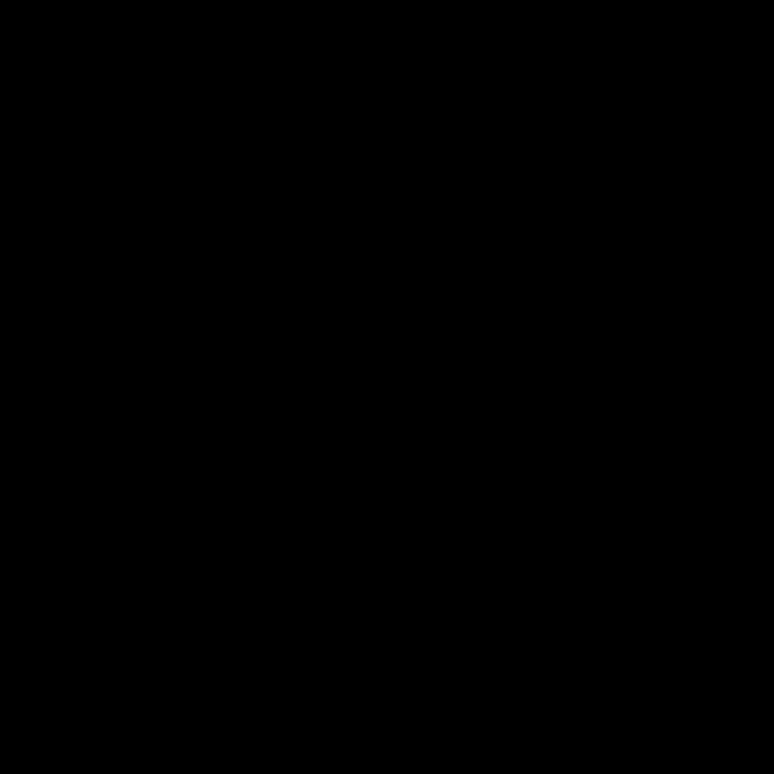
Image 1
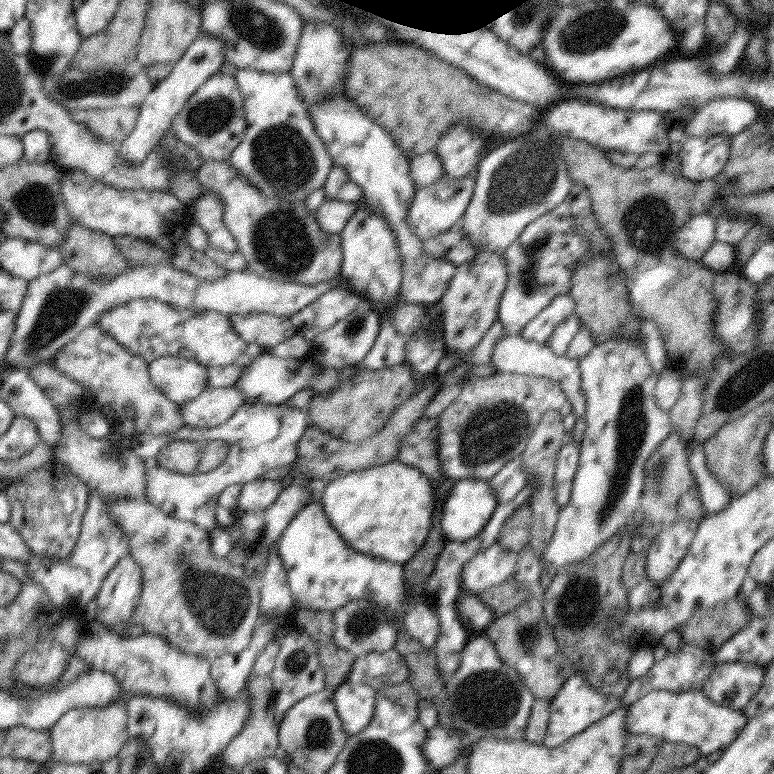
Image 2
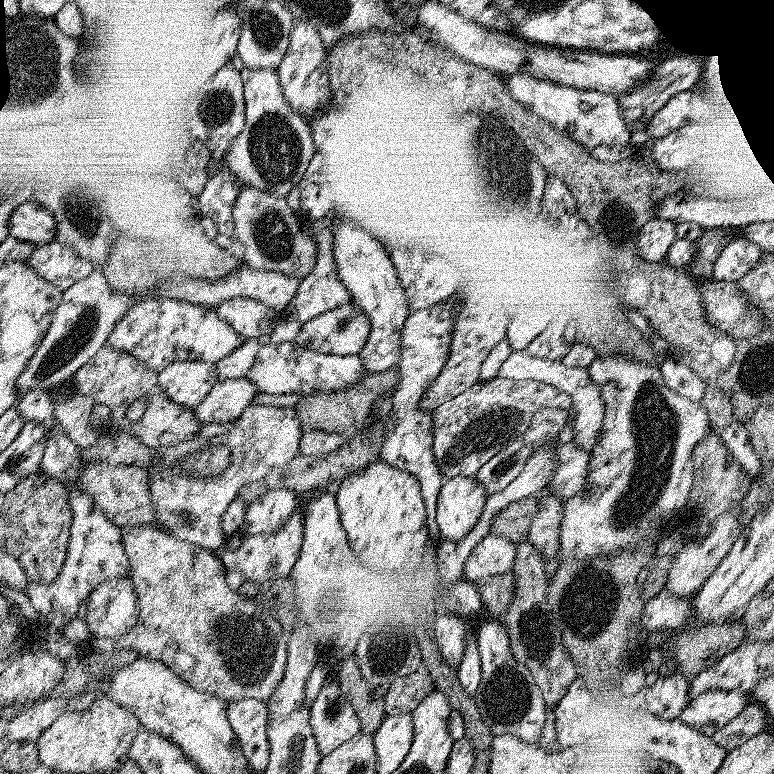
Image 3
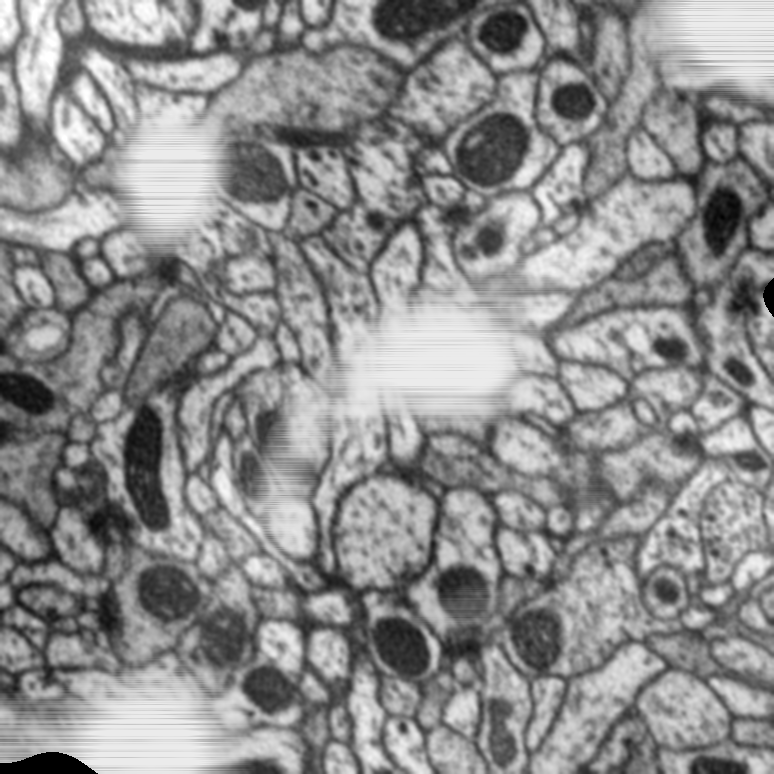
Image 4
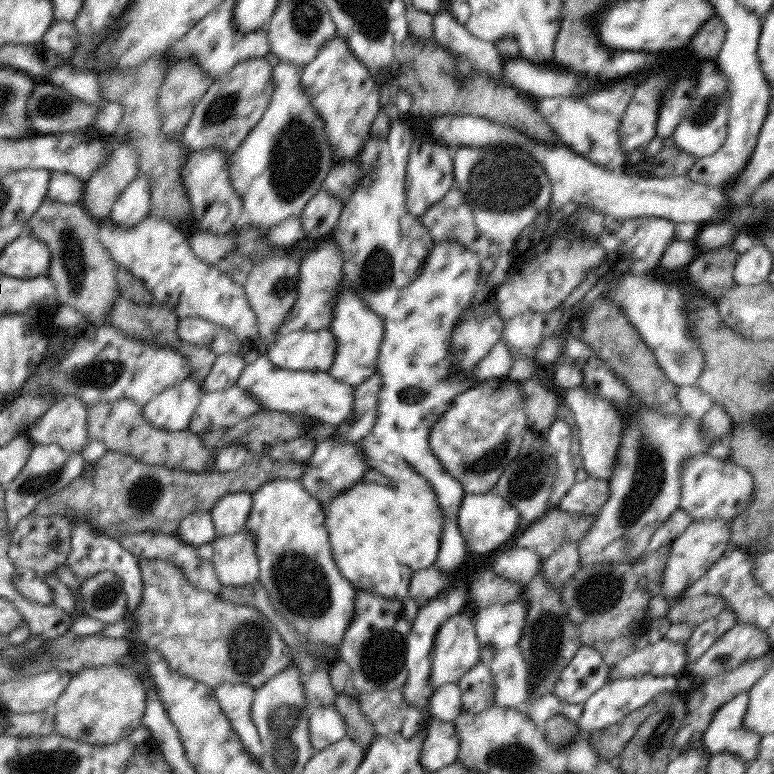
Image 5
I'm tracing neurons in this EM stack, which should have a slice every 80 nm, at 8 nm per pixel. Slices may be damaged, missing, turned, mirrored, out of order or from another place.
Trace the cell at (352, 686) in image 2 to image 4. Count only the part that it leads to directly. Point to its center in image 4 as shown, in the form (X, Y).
(402, 740)

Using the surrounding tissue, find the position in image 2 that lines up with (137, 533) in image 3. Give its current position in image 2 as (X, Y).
(142, 517)

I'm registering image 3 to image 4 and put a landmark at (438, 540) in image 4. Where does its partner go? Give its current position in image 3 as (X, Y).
(344, 536)

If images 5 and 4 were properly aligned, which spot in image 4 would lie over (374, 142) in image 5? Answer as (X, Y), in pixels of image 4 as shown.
(388, 133)

